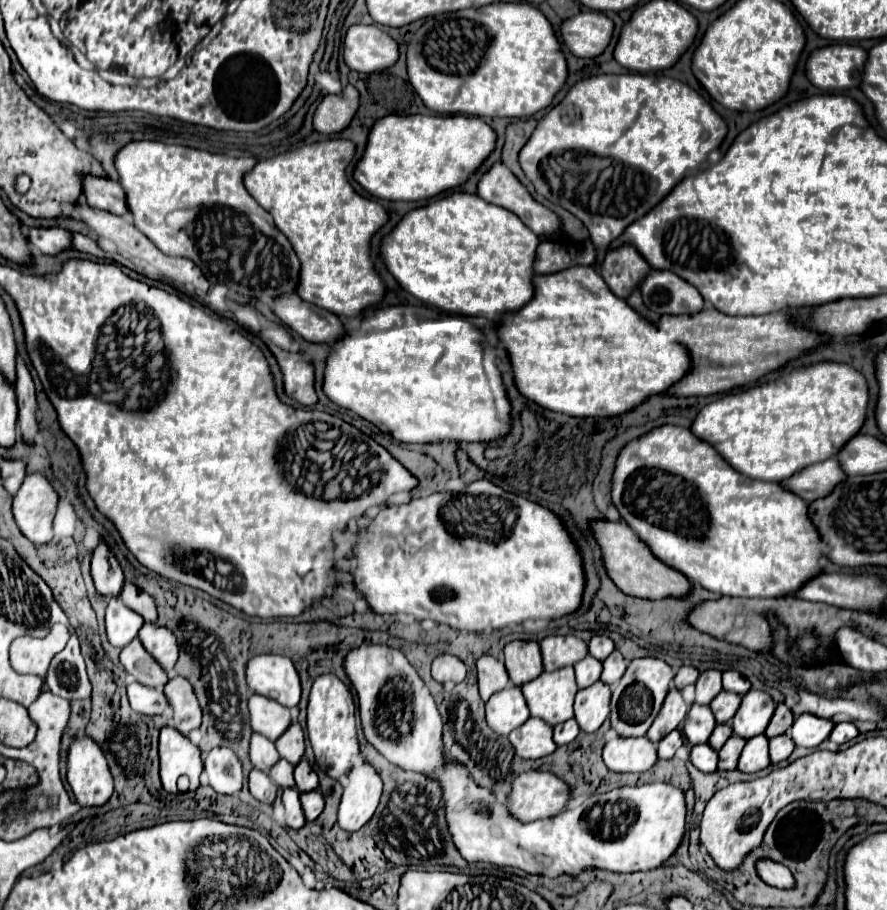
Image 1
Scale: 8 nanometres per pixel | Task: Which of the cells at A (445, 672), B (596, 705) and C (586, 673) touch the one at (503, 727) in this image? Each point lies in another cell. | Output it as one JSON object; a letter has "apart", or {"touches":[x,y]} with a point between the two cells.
{"A":"apart","B":"apart","C":"apart"}

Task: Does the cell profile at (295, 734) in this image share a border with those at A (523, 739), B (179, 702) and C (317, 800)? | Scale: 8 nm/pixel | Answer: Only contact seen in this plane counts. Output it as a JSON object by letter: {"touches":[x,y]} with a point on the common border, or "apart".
{"A":"apart","B":"apart","C":"apart"}

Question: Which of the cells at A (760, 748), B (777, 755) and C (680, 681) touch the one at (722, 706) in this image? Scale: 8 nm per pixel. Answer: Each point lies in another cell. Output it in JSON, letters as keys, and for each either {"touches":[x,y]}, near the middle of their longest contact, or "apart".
{"A":"apart","B":"apart","C":"apart"}

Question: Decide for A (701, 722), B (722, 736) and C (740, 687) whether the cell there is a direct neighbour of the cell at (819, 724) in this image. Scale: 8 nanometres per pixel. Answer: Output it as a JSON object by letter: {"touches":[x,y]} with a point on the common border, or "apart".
{"A":"apart","B":"apart","C":"apart"}

